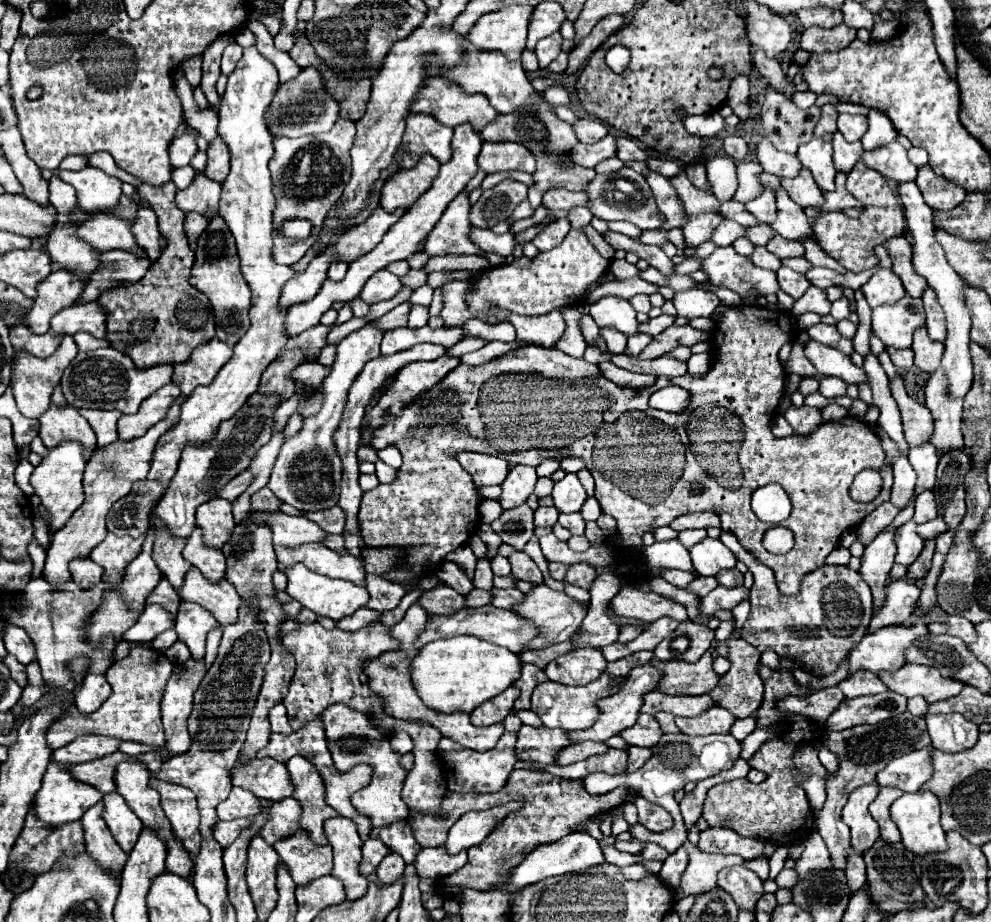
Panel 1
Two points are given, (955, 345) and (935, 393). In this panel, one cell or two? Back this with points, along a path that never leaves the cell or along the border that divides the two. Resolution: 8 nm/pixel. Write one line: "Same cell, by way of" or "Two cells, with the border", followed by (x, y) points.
Two cells, with the border (940, 367), (944, 371), (944, 376), (947, 376), (947, 387), (951, 397), (960, 397), (961, 399), (963, 399)

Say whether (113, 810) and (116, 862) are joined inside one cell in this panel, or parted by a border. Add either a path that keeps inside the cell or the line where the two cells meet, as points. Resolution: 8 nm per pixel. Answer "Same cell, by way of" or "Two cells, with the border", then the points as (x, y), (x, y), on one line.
Two cells, with the border (102, 801), (104, 803), (104, 822), (108, 825), (118, 846), (128, 854)

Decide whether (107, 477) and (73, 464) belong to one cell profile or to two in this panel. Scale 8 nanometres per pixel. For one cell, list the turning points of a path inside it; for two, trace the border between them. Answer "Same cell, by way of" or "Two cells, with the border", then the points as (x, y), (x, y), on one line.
Two cells, with the border (52, 534), (61, 530), (68, 523), (72, 514), (84, 503), (83, 477), (87, 461)

